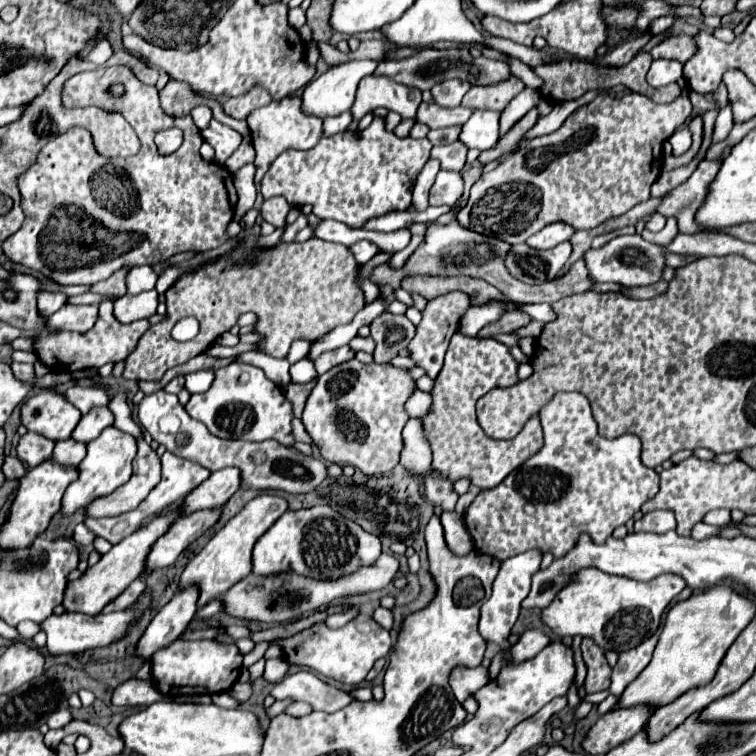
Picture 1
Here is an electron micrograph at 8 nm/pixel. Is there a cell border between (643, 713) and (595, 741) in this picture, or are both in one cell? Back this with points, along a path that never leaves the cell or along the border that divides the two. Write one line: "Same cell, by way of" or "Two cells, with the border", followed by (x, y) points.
Same cell, by way of (623, 725), (612, 723)

